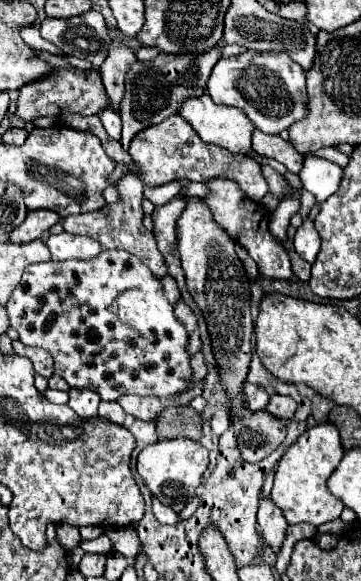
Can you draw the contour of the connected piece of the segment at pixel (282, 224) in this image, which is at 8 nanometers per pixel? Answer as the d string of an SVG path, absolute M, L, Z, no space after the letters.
M287 198L287 200L283 200L283 204L277 206L277 210L271 214L269 230L271 230L271 234L273 234L281 244L287 242L289 218L291 218L293 214L297 214L297 210L299 210L299 200L297 200L297 198Z

